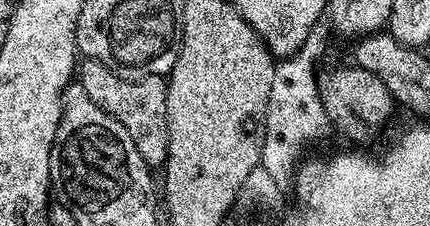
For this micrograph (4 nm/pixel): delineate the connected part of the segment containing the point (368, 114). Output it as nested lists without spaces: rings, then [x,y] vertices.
[[[334,65],[331,69],[321,70],[317,74],[320,99],[323,101],[325,120],[335,125],[344,136],[352,141],[366,141],[374,137],[386,125],[390,112],[396,109],[396,102],[391,97],[388,87],[358,65]]]

